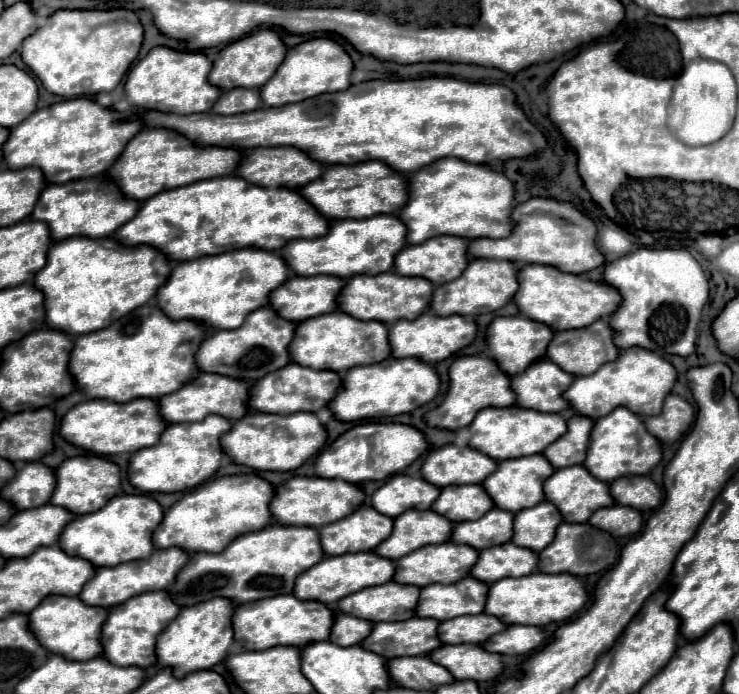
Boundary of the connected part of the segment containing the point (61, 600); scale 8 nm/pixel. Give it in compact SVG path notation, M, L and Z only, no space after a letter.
M56 595L42 601L30 613L30 629L38 641L56 655L66 655L66 659L86 661L102 655L102 623L106 621L108 609L86 605L80 597Z

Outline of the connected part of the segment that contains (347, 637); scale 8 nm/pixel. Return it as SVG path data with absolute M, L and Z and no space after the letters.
M338 613L336 615L336 625L332 627L332 635L330 641L334 641L340 647L352 647L352 645L360 645L368 635L372 633L372 623L366 619L358 619L354 615L346 615L346 613Z

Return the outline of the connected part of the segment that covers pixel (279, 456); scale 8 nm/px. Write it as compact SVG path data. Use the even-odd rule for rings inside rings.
M250 411L246 417L234 421L232 429L222 437L222 449L240 465L248 465L258 471L294 471L316 455L326 443L326 427L316 415L270 415L260 411Z

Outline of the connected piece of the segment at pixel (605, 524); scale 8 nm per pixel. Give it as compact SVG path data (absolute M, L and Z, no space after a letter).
M614 505L598 509L590 519L590 525L608 531L612 537L630 537L640 533L642 529L642 515L640 511L626 507L626 505Z

